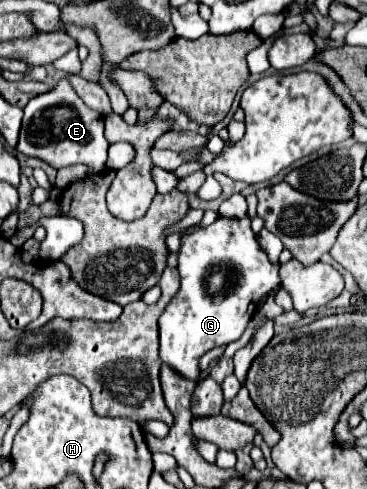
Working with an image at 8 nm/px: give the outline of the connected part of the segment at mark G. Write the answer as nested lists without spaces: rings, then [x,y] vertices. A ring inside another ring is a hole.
[[[220,216],[216,222],[204,228],[196,228],[190,234],[180,238],[178,252],[178,272],[180,272],[180,290],[170,300],[162,316],[158,318],[160,326],[160,358],[170,364],[184,378],[198,380],[200,368],[198,360],[206,352],[218,346],[228,346],[236,342],[248,322],[252,320],[260,298],[282,286],[278,268],[280,264],[272,264],[266,252],[260,248],[256,234],[250,228],[250,220],[232,220]],[[212,264],[232,264],[236,272],[240,272],[240,288],[232,292],[232,296],[224,296],[224,300],[212,300],[212,296],[204,296],[204,272],[212,268]]]

